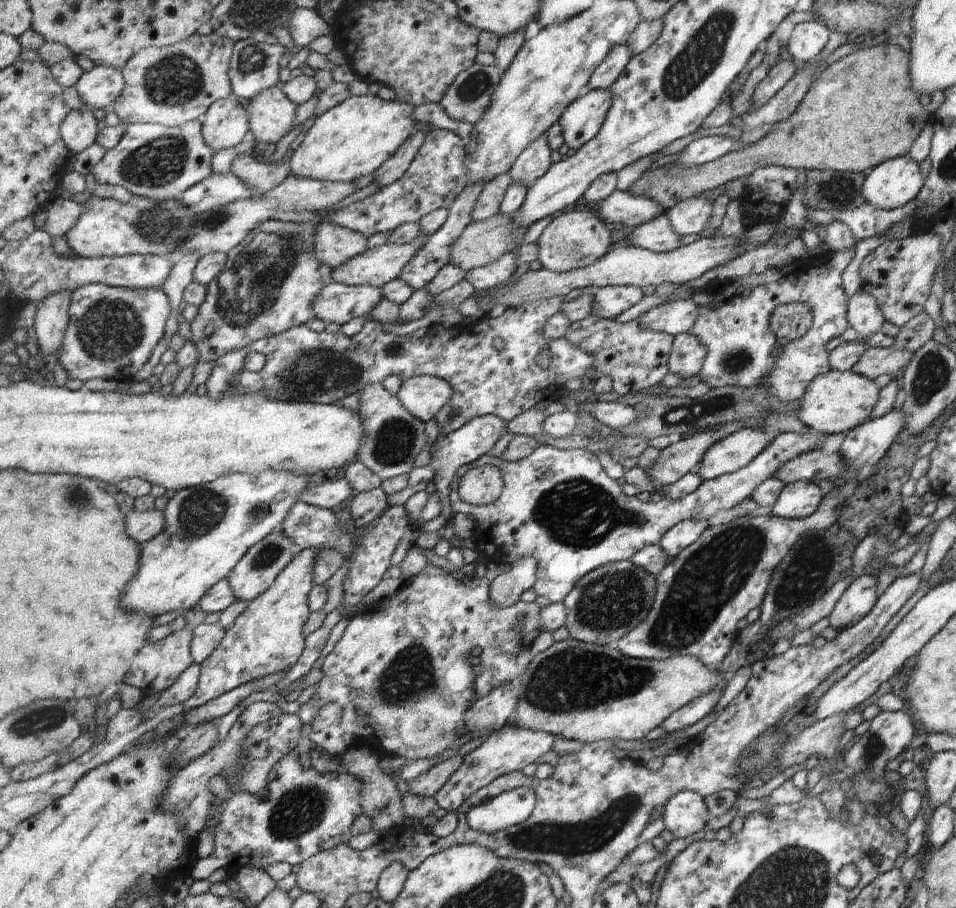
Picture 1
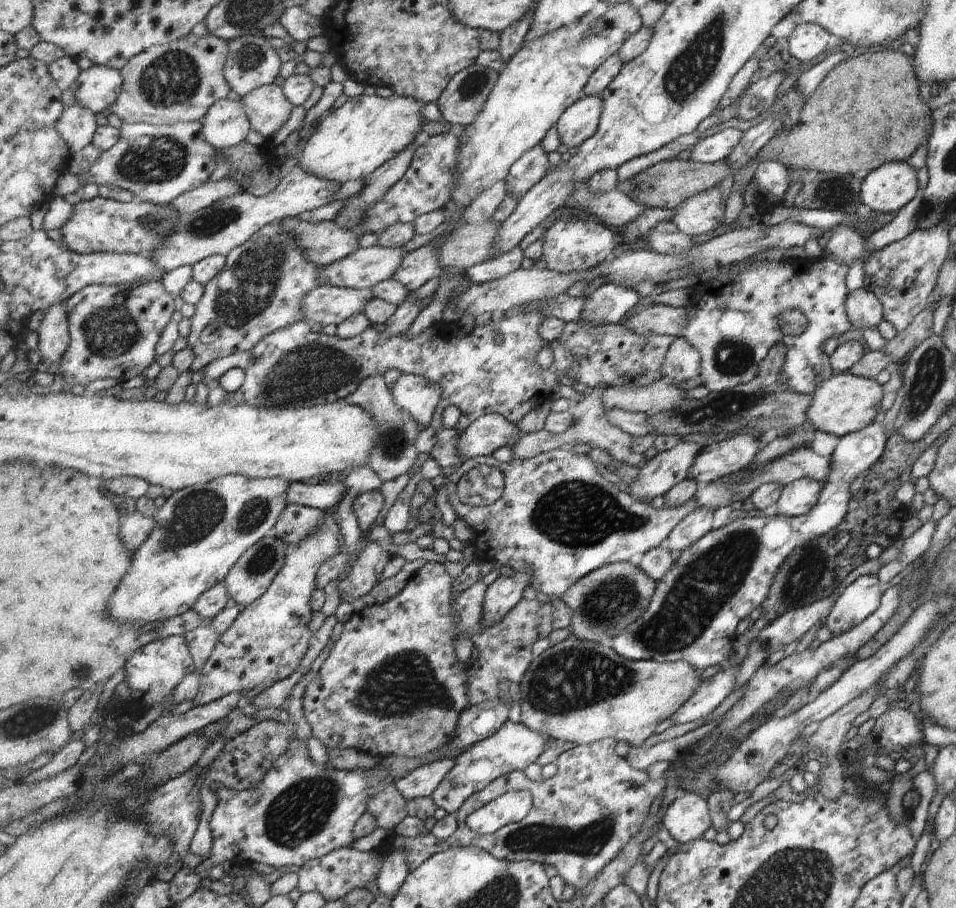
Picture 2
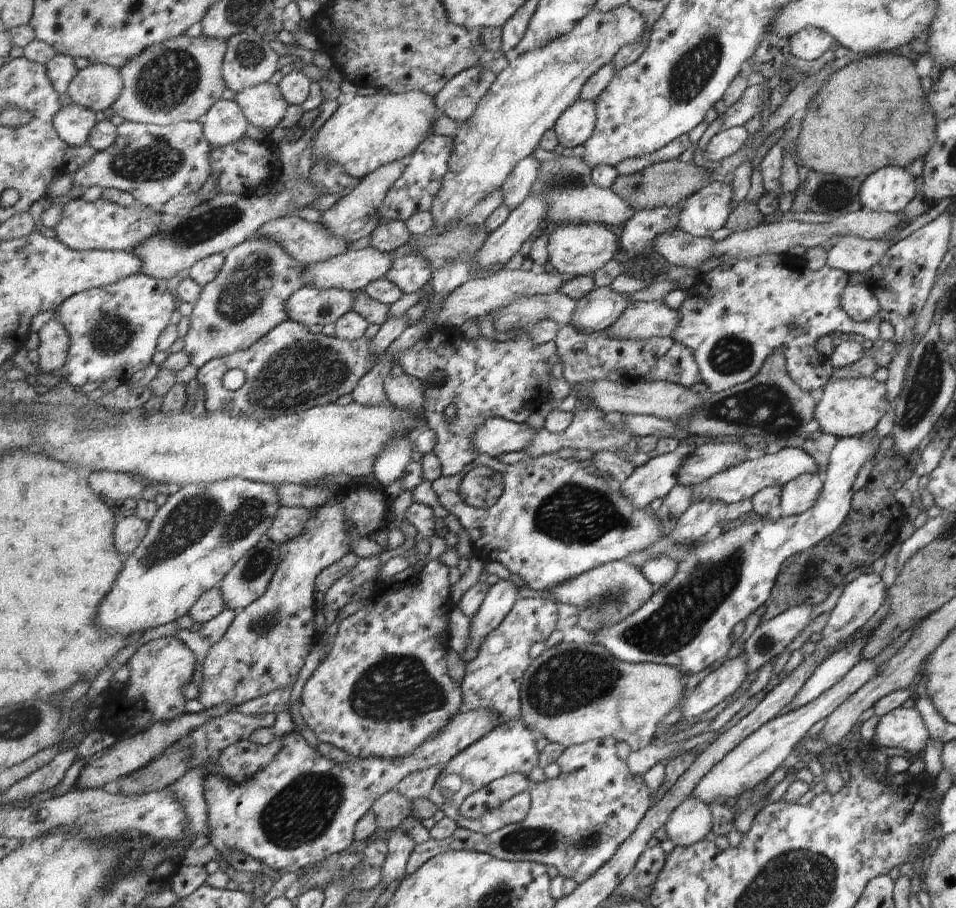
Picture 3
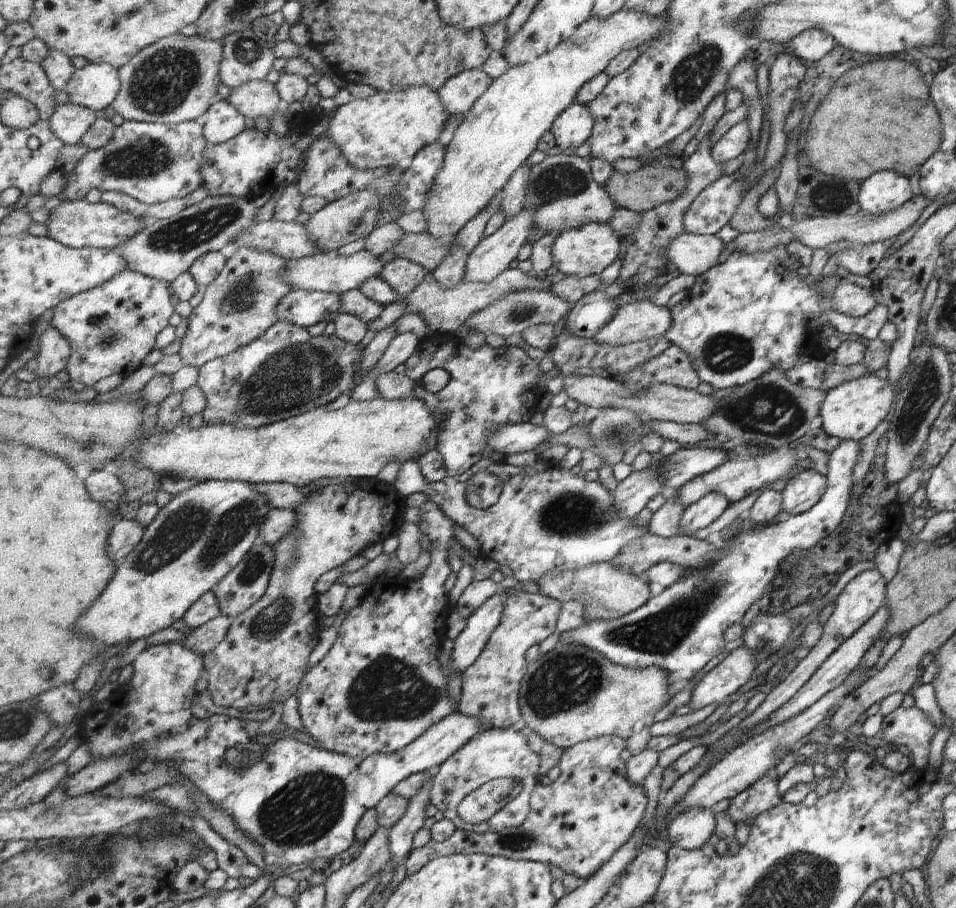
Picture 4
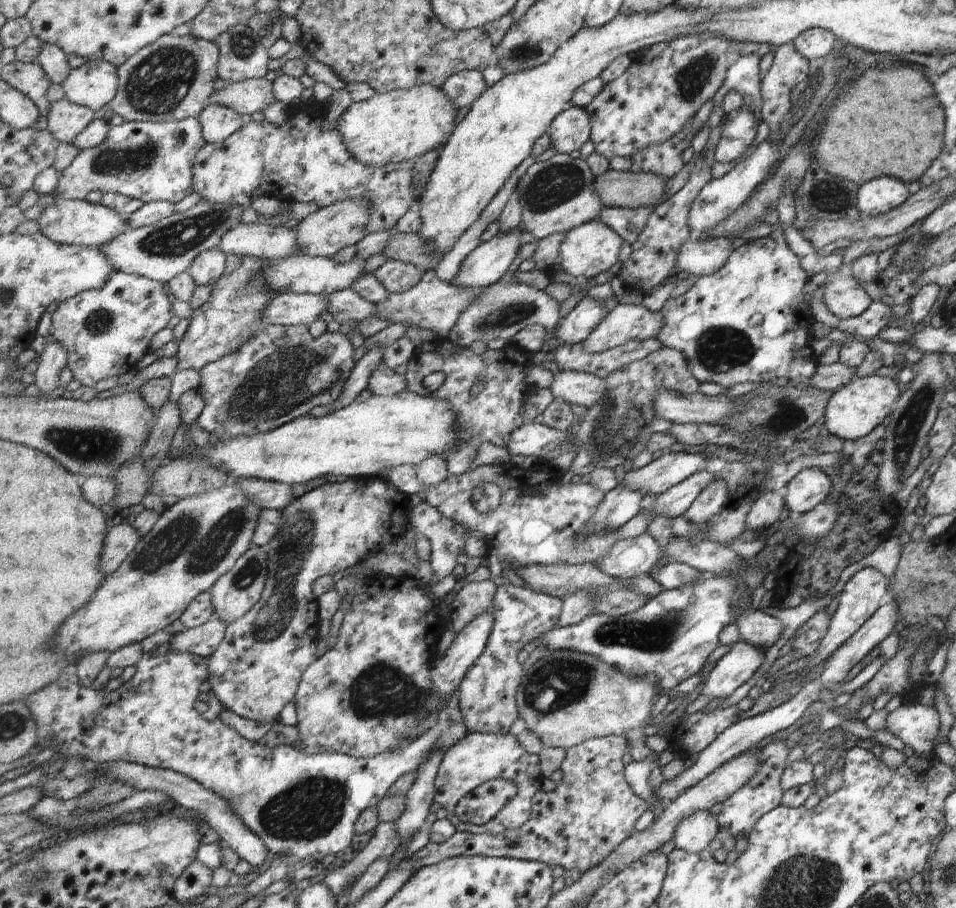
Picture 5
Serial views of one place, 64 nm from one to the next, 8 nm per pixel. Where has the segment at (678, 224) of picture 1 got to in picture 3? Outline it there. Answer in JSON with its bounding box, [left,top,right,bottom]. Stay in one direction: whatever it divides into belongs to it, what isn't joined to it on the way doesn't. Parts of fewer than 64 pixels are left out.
[679,179,733,237]

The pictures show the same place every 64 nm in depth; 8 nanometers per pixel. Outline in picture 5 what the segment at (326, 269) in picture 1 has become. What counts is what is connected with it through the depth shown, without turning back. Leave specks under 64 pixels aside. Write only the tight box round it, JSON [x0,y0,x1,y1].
[175,254,281,372]

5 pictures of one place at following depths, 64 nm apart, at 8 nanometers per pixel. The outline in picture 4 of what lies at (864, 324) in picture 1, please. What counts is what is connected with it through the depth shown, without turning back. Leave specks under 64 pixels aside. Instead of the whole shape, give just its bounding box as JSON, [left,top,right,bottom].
[831,278,877,318]

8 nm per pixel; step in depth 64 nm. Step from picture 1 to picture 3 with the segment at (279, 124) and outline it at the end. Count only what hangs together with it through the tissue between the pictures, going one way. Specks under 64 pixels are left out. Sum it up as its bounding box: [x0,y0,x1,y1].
[229,83,290,131]

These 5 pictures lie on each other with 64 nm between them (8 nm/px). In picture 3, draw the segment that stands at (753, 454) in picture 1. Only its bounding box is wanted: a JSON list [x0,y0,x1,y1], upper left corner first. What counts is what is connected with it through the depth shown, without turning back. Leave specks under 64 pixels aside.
[679,442,749,486]

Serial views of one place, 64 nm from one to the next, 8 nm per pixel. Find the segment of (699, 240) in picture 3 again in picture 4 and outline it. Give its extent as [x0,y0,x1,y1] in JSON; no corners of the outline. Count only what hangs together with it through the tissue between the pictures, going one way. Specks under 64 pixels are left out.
[667,232,724,277]

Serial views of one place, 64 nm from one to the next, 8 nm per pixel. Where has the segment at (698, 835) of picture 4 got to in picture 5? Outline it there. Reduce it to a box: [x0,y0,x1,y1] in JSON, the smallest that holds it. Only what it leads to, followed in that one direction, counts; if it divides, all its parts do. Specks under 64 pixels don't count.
[673,810,717,854]

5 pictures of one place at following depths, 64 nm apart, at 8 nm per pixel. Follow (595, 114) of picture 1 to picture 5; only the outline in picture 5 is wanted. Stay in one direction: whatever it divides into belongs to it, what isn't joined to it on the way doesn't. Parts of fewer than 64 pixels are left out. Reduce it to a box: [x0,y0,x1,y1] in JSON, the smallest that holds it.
[549,105,592,154]

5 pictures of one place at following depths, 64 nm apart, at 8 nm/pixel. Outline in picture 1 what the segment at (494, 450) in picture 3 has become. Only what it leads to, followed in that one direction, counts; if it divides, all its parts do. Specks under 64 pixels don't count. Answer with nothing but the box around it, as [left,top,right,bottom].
[429,415,509,523]

